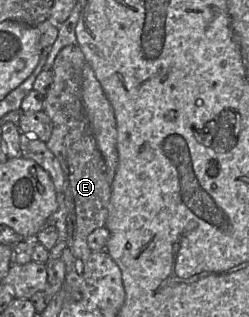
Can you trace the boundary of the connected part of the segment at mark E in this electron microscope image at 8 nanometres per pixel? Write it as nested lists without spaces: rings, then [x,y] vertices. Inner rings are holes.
[[[69,45],[62,48],[55,57],[52,68],[52,83],[44,95],[43,109],[52,123],[52,132],[45,143],[47,148],[57,158],[64,174],[64,203],[66,206],[66,245],[62,250],[61,260],[65,267],[65,277],[63,282],[64,296],[74,301],[81,299],[81,294],[77,288],[76,279],[82,274],[84,264],[90,256],[91,250],[87,246],[87,237],[95,229],[105,226],[107,218],[107,208],[111,196],[111,183],[106,175],[104,159],[98,150],[96,141],[91,132],[82,103],[82,69],[85,64],[84,55],[79,46]]]

